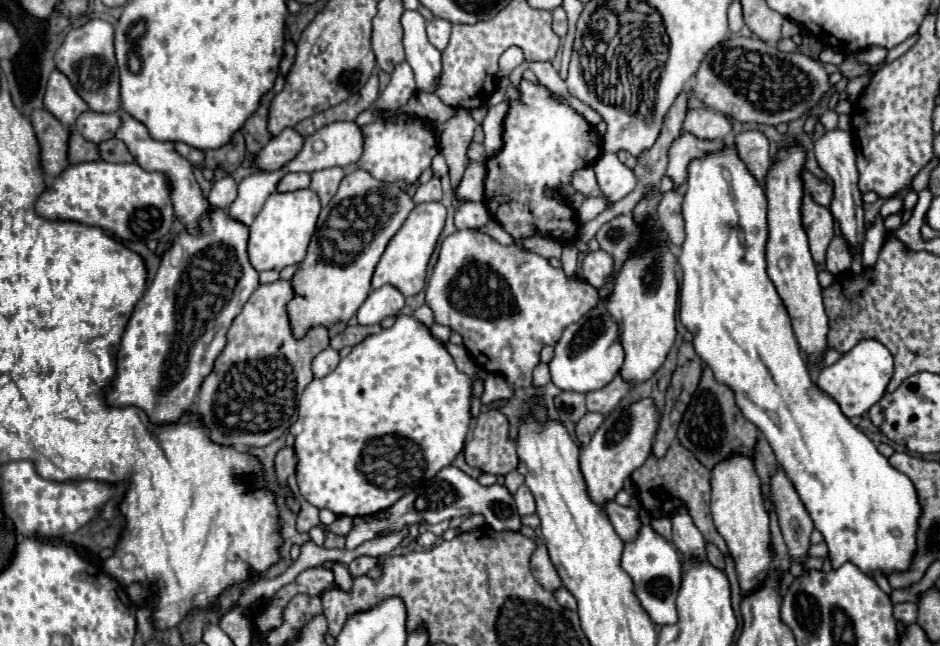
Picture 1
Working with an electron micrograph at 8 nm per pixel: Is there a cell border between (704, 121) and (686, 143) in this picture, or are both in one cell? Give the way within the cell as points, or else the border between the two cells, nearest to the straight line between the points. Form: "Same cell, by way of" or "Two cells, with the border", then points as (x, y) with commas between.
Two cells, with the border (685, 132), (690, 132), (692, 133), (692, 135), (695, 135), (697, 138), (700, 139), (721, 139), (728, 141)

